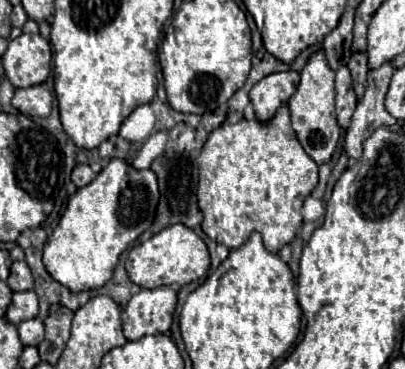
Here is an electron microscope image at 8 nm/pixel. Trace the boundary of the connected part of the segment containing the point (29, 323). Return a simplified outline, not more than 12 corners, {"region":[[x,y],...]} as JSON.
{"region":[[41,318],[25,320],[19,338],[25,346],[37,346],[43,340]]}

